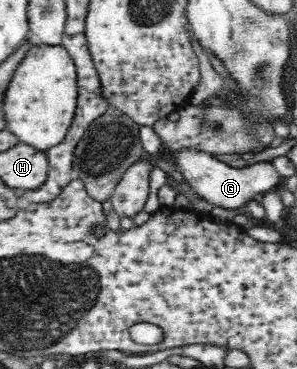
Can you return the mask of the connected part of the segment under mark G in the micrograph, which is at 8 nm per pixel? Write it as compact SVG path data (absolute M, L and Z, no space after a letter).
M196 151L177 153L175 160L177 160L177 169L194 187L197 195L219 209L229 209L229 211L241 209L255 195L277 188L279 175L269 162L257 162L244 168L233 168L211 154Z

